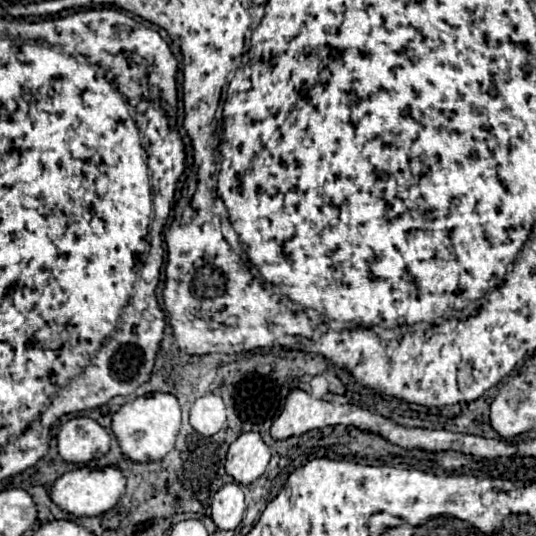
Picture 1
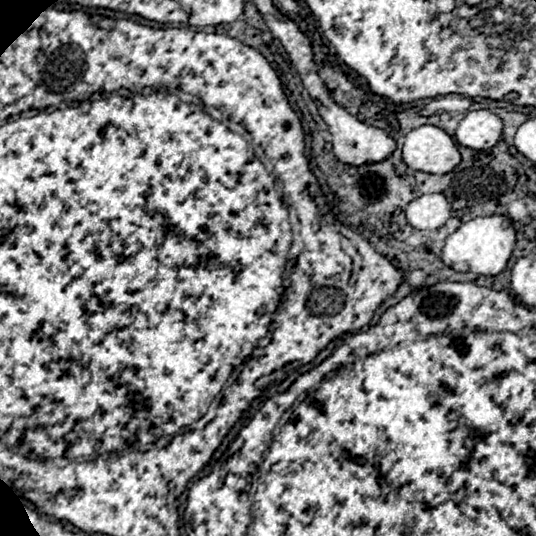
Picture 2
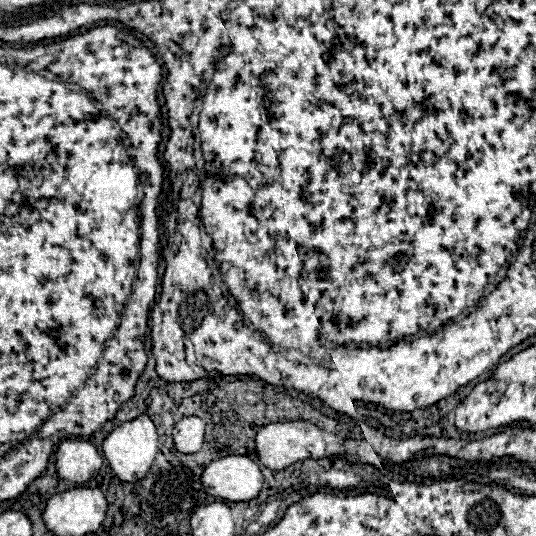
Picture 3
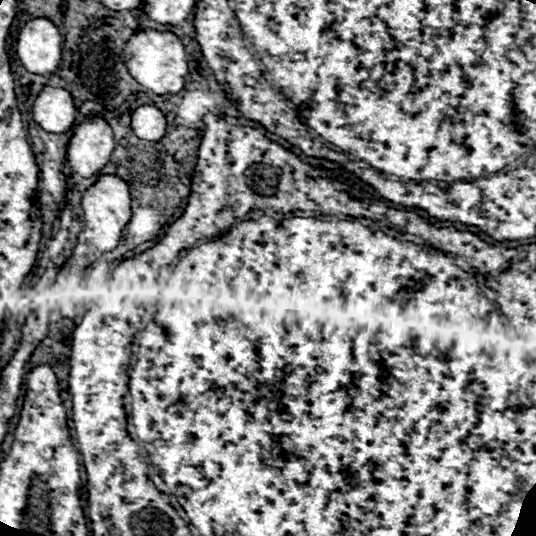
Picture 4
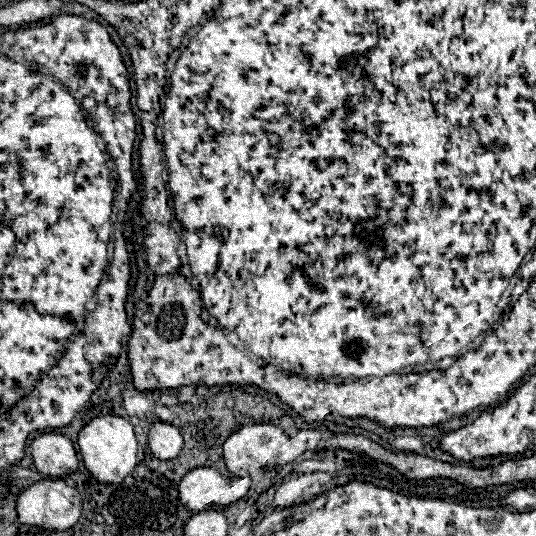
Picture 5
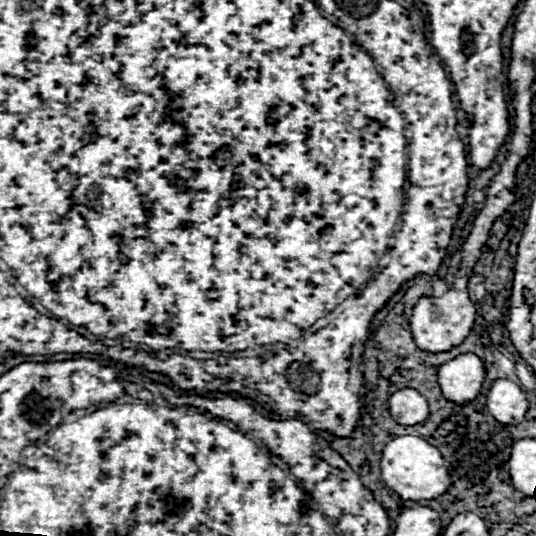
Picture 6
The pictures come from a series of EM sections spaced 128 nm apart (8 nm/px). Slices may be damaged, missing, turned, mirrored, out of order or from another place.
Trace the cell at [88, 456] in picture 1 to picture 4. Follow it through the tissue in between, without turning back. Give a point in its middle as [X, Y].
[168, 2]

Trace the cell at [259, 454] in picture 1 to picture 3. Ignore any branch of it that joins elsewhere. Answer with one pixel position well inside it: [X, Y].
[234, 479]

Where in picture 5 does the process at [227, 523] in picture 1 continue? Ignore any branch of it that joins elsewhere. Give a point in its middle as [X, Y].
[205, 532]

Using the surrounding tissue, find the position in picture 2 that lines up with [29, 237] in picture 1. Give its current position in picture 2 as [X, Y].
[412, 461]

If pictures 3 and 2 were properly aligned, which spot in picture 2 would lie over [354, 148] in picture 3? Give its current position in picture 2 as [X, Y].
[126, 279]

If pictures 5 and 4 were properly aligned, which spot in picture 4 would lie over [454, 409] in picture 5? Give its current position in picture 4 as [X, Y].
[73, 375]

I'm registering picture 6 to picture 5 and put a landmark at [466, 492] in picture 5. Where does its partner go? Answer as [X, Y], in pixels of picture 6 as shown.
[529, 138]

